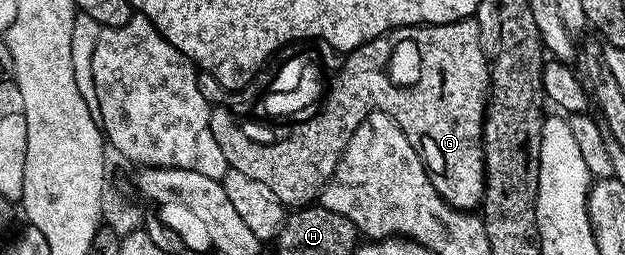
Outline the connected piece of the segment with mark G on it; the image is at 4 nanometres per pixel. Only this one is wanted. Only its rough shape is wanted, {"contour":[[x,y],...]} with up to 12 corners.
{"contour":[[473,18],[354,49],[315,116],[261,144],[210,109],[227,165],[285,206],[317,201],[369,112],[432,186],[486,189],[488,54]]}

